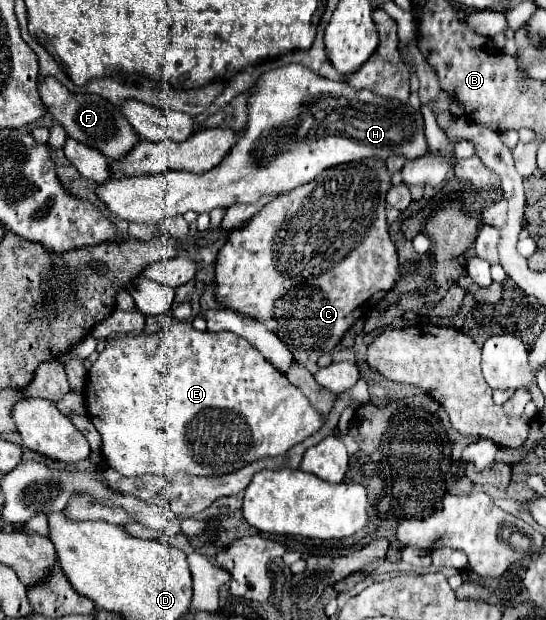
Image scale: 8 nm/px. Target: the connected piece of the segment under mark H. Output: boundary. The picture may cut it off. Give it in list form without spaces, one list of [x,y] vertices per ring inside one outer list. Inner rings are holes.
[[[285,65],[271,69],[257,79],[255,91],[247,103],[247,127],[231,153],[207,173],[189,171],[165,171],[161,175],[141,175],[141,177],[113,177],[97,185],[97,197],[107,205],[107,209],[135,223],[161,225],[165,219],[183,215],[187,211],[209,213],[215,207],[229,207],[235,203],[257,203],[269,195],[289,193],[309,181],[313,181],[321,171],[367,157],[387,159],[393,153],[401,153],[409,159],[417,159],[427,151],[427,139],[423,133],[423,115],[413,111],[409,105],[399,101],[377,97],[375,93],[361,89],[355,91],[345,81],[331,81],[303,65]]]

